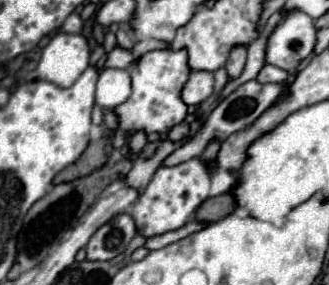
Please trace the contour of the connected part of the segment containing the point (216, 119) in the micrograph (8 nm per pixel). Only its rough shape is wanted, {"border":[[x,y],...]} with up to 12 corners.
{"border":[[243,83],[163,165],[201,157],[213,139],[251,127],[285,83]]}

